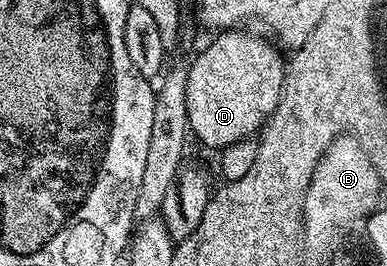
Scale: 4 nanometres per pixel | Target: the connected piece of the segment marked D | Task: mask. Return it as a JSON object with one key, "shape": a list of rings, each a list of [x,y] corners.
{"shape":[[[232,29],[216,34],[212,38],[215,40],[199,56],[196,54],[191,60],[185,93],[187,126],[190,134],[194,138],[196,135],[207,147],[222,149],[242,139],[252,138],[274,113],[281,97],[285,59],[279,56],[280,48],[262,34],[250,35],[247,31],[250,30]]]}

